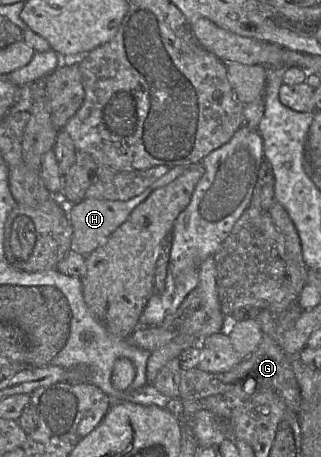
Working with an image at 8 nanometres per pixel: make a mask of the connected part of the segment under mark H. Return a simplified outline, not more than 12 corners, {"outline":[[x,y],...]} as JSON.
{"outline":[[186,167],[170,168],[126,201],[85,198],[68,205],[71,249],[88,256],[151,192]]}

